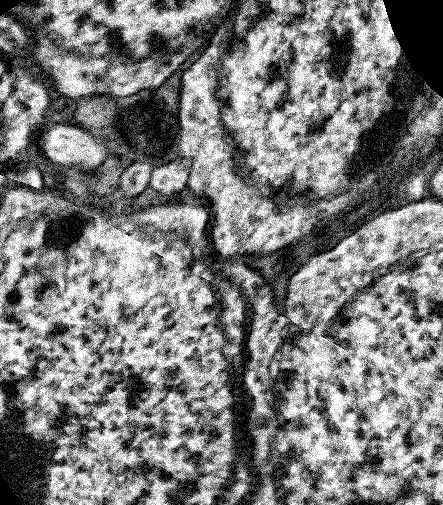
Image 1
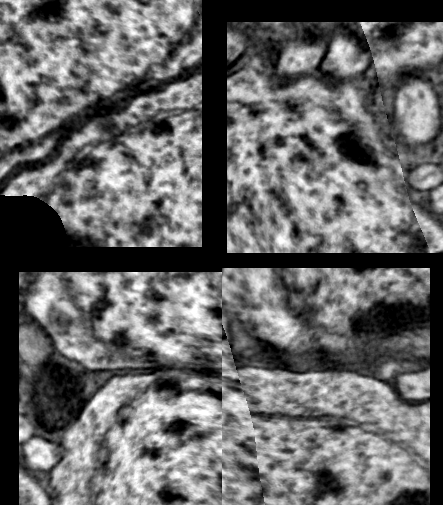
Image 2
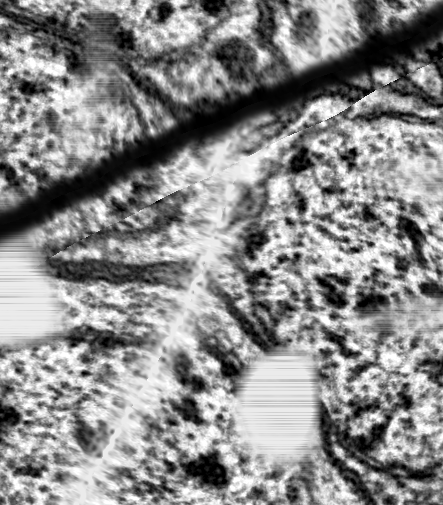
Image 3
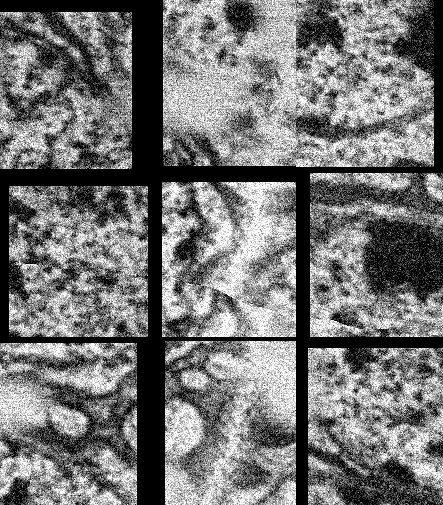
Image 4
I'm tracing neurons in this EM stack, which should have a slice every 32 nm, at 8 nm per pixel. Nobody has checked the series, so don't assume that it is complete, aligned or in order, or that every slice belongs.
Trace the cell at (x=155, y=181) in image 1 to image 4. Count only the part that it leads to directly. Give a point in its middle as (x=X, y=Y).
(x=223, y=365)

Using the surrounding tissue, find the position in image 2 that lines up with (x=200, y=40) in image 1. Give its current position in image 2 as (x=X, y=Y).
(x=149, y=365)

